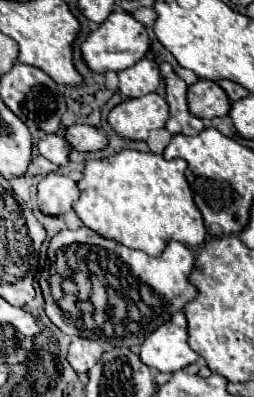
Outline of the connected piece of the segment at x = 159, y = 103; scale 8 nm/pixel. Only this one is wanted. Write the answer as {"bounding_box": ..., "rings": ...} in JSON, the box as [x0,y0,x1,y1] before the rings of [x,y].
{"bounding_box":[110,92,170,140],"rings":[[[150,92],[140,98],[128,98],[118,104],[110,116],[110,126],[124,138],[146,140],[152,130],[164,128],[170,118],[170,106],[166,96]]]}

